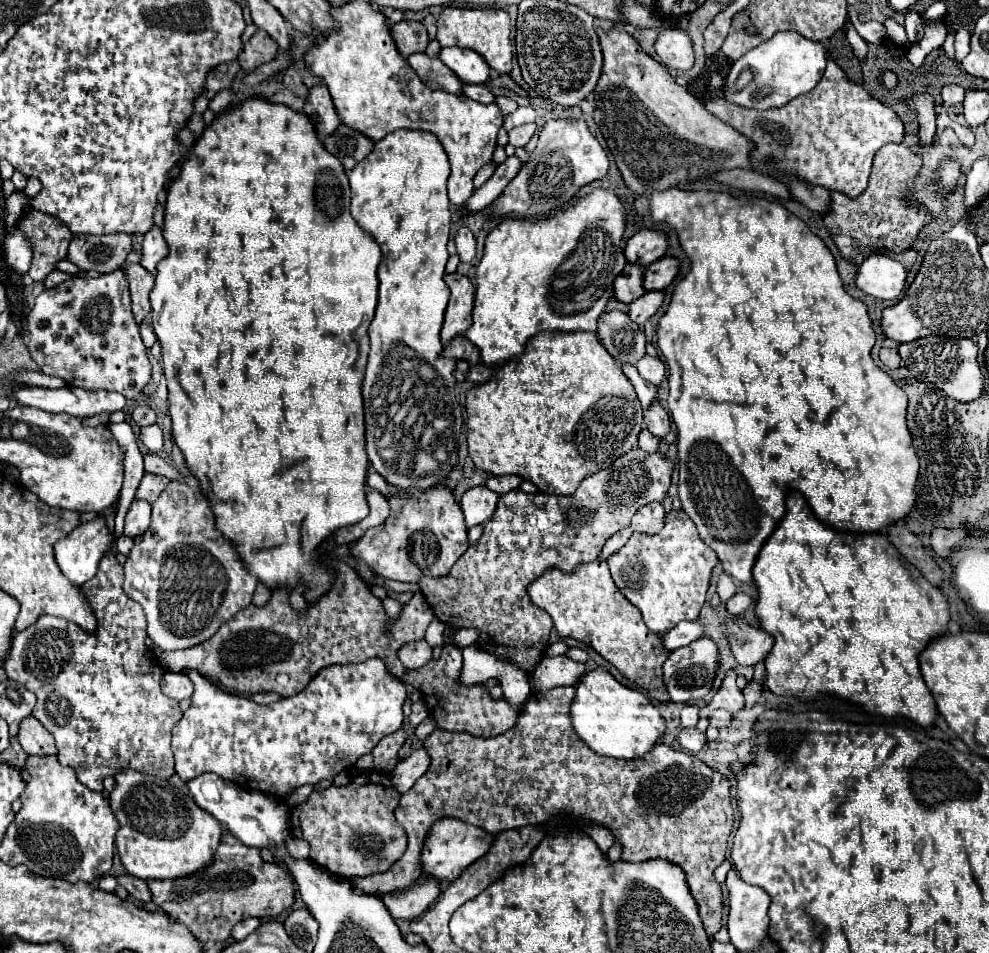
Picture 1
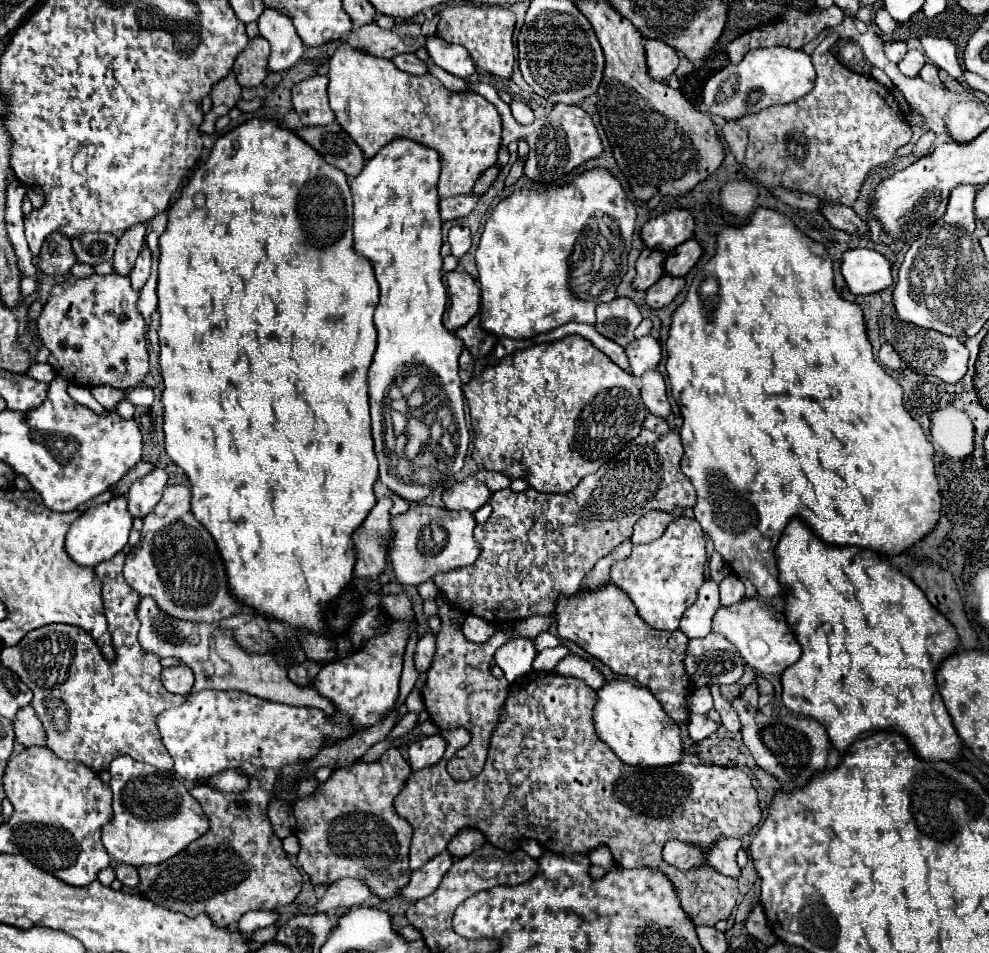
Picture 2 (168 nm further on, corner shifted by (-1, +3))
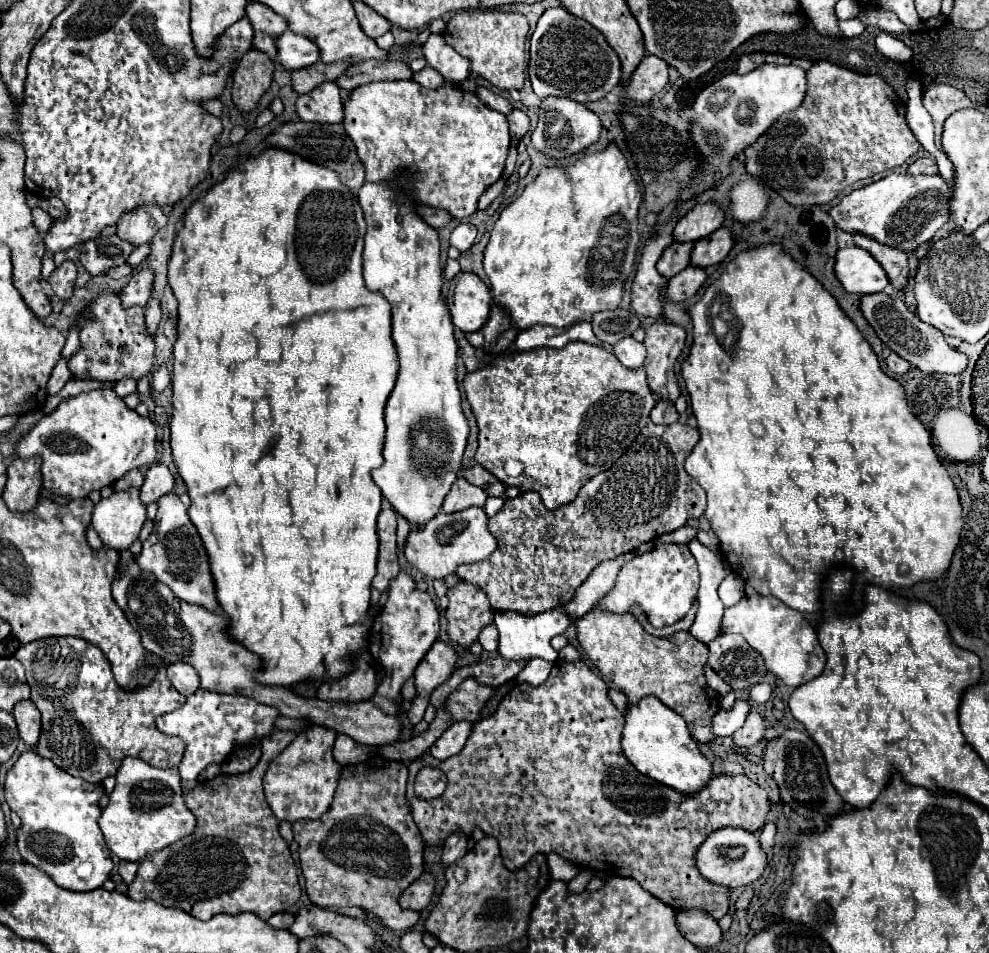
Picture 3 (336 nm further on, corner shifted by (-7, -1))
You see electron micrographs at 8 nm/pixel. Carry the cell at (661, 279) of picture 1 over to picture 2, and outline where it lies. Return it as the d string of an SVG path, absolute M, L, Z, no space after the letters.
M686 240L678 248L670 250L664 260L664 274L668 276L686 276L690 268L702 256L702 248L696 240Z

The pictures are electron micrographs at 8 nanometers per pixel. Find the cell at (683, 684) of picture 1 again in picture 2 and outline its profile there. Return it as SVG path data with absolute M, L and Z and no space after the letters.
M708 634L706 638L688 642L688 650L686 650L686 656L684 656L684 670L686 670L688 680L694 686L708 686L708 682L710 684L718 684L718 686L734 684L742 676L742 668L744 668L744 662L740 666L738 650L734 648L734 644L726 642L724 636Z

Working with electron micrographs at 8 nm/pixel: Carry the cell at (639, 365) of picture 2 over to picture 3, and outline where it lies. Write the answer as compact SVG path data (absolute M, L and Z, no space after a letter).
M632 336L618 340L612 348L612 352L616 354L616 358L620 360L622 366L626 368L640 368L644 364L644 356L646 356L646 348L642 342L634 340Z

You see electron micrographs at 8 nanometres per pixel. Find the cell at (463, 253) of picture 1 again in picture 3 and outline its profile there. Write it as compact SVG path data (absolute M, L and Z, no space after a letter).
M460 224L450 236L450 244L456 246L460 252L466 252L472 246L474 238L476 238L476 228L472 224Z

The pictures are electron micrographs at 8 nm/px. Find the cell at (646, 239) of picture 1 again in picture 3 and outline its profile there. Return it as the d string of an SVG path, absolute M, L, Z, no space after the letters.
M716 202L696 204L684 218L678 220L674 228L676 242L696 242L700 238L710 236L724 224L724 210Z

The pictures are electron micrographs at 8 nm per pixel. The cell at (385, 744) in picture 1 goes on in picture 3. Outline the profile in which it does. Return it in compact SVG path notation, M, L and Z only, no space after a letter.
M436 640L430 652L426 652L424 660L420 660L414 672L416 698L412 700L412 708L408 712L408 718L412 724L418 724L422 720L424 710L430 702L430 694L452 676L456 660L458 660L456 650L442 640Z

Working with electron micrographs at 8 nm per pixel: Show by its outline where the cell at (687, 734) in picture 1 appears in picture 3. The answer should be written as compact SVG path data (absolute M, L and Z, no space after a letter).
M746 698L736 700L730 710L720 710L712 720L712 730L716 736L732 736L744 722L750 712L750 702Z

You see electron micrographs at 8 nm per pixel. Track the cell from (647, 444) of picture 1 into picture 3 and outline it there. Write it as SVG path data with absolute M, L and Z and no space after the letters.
M658 400L650 412L650 420L654 424L672 424L678 418L680 418L680 414L676 412L676 406L670 400Z

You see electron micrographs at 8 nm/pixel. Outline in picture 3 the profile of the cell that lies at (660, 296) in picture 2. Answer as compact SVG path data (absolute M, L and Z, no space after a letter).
M688 266L686 270L682 270L680 274L672 276L666 288L666 298L674 300L674 302L684 302L688 298L692 298L700 286L706 282L706 272L704 268L698 266Z

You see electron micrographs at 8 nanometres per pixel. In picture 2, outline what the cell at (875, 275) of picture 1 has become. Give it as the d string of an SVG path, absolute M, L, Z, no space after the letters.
M856 248L844 254L842 274L852 294L874 294L890 288L894 284L892 278L892 262L870 248Z

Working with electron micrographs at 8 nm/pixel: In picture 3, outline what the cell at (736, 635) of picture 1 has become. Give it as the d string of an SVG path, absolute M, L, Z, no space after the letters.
M760 594L744 596L736 606L726 608L722 630L744 636L748 644L752 644L752 648L756 648L764 656L768 670L792 688L810 682L824 670L826 654L818 642L816 630L810 626L806 618L802 618L802 612L788 608L778 598Z

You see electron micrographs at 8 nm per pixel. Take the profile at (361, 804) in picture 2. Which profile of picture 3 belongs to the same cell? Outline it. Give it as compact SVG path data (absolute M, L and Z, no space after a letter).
M381 756L369 758L366 762L345 766L338 782L334 802L328 812L318 820L298 820L292 824L294 840L298 842L298 856L302 874L306 880L306 892L312 904L324 908L362 908L382 920L392 930L410 930L420 920L420 912L402 910L398 896L420 878L424 872L424 840L412 818L410 802L406 798L408 768L400 762L390 761Z

